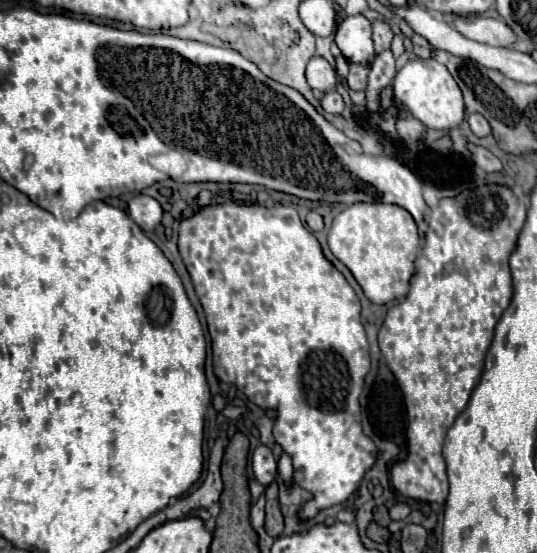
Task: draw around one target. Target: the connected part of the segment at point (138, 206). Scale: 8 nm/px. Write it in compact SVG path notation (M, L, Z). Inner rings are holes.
M135 195L129 201L129 217L143 229L153 231L157 225L161 225L163 209L161 203L149 195Z

